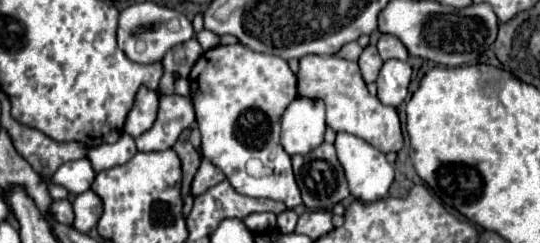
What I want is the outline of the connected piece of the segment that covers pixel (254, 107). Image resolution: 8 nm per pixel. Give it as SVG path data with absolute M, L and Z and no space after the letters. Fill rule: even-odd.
M219 45L209 51L205 51L199 61L193 65L191 75L191 101L195 105L197 125L201 131L201 157L209 159L215 167L219 167L231 187L247 197L263 197L273 201L283 201L287 209L301 205L301 193L295 183L292 162L289 155L279 145L279 121L287 105L297 97L297 77L289 69L287 61L277 55L267 53L255 53L243 45ZM249 159L259 159L265 167L271 169L267 177L249 177L245 171L245 163Z

